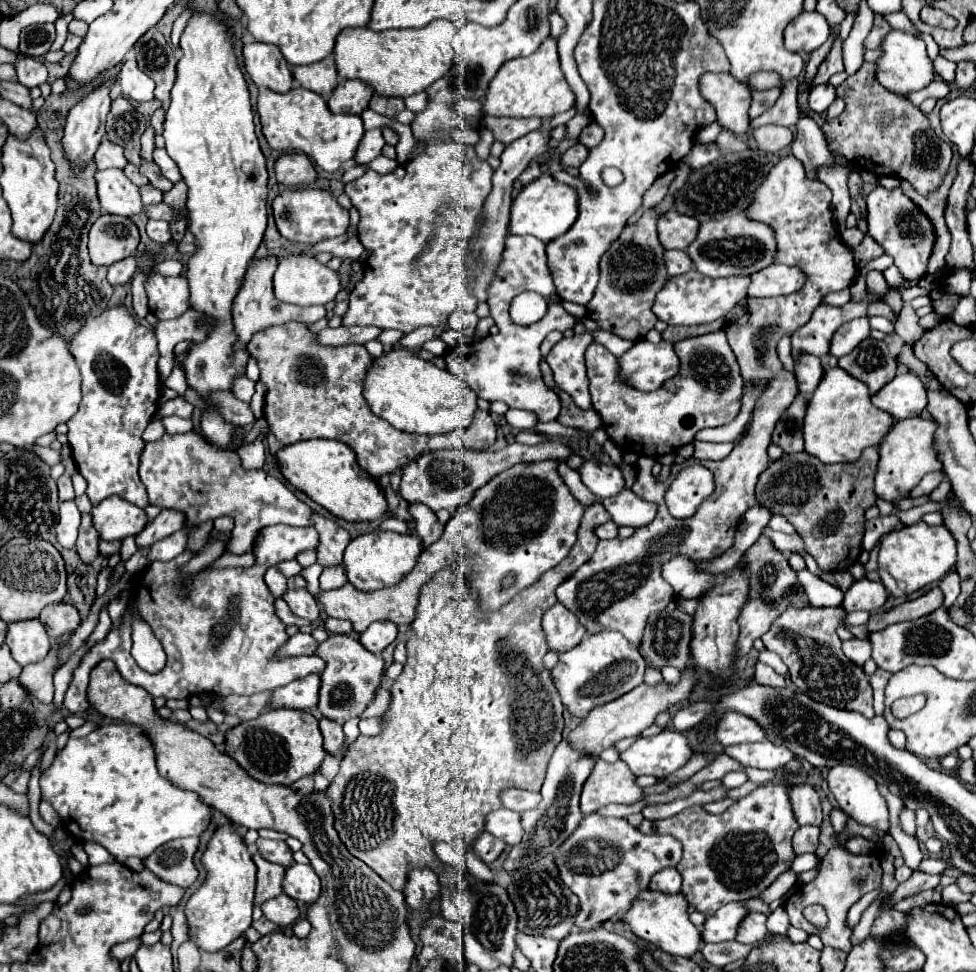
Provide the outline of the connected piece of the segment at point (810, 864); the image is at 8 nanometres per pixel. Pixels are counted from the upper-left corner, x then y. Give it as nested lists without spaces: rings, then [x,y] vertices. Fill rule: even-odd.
[[[802,854],[802,856],[796,856],[792,870],[794,874],[802,874],[806,870],[812,870],[814,866],[816,866],[816,854]]]

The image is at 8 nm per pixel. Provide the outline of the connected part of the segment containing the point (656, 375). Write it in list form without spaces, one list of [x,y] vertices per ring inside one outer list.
[[[640,340],[618,358],[618,366],[620,380],[626,380],[634,390],[652,392],[678,372],[678,356],[670,342],[652,344]]]

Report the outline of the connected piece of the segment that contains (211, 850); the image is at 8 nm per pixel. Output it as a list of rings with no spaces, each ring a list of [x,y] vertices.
[[[232,824],[220,826],[206,852],[202,854],[202,864],[208,870],[206,882],[192,894],[186,904],[188,930],[196,940],[200,950],[210,954],[226,948],[230,942],[240,938],[252,926],[252,906],[256,890],[256,866],[248,848]]]

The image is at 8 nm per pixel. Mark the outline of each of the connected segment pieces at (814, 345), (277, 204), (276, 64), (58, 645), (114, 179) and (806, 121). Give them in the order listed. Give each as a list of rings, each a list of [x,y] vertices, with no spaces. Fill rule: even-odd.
[[[868,292],[868,296],[863,301],[850,300],[848,304],[844,304],[840,308],[820,304],[814,310],[812,320],[806,326],[802,326],[796,334],[792,334],[792,354],[810,352],[818,358],[828,356],[830,340],[832,340],[836,328],[848,320],[867,316],[868,306],[874,300],[878,300],[878,298],[874,298],[874,294]]]
[[[288,188],[274,198],[272,210],[280,234],[300,244],[314,246],[322,240],[342,236],[350,226],[348,210],[342,208],[328,190],[320,190],[320,188]]]
[[[252,42],[252,44],[246,44],[242,48],[242,56],[244,56],[244,68],[246,68],[248,76],[252,78],[252,82],[258,88],[264,86],[264,88],[268,88],[272,92],[288,92],[292,88],[292,72],[290,72],[290,66],[284,60],[284,56],[282,56],[278,46],[262,44],[262,42]]]
[[[64,634],[64,636],[54,638],[48,656],[46,656],[42,662],[24,666],[22,674],[18,676],[18,682],[24,686],[24,690],[26,690],[30,696],[40,698],[44,704],[50,704],[52,698],[54,698],[52,676],[54,676],[54,672],[56,672],[56,668],[58,668],[60,652],[62,652],[64,644],[68,644],[70,638],[72,638],[72,634]]]
[[[110,168],[110,170],[100,170],[96,174],[98,182],[98,198],[102,208],[108,214],[118,214],[118,216],[136,216],[142,212],[142,202],[140,202],[140,192],[138,188],[124,176],[122,170]]]
[[[802,114],[796,126],[798,132],[796,140],[792,142],[792,154],[804,164],[808,178],[814,178],[816,168],[824,164],[834,164],[834,158],[826,148],[826,138],[820,126],[810,116]]]

